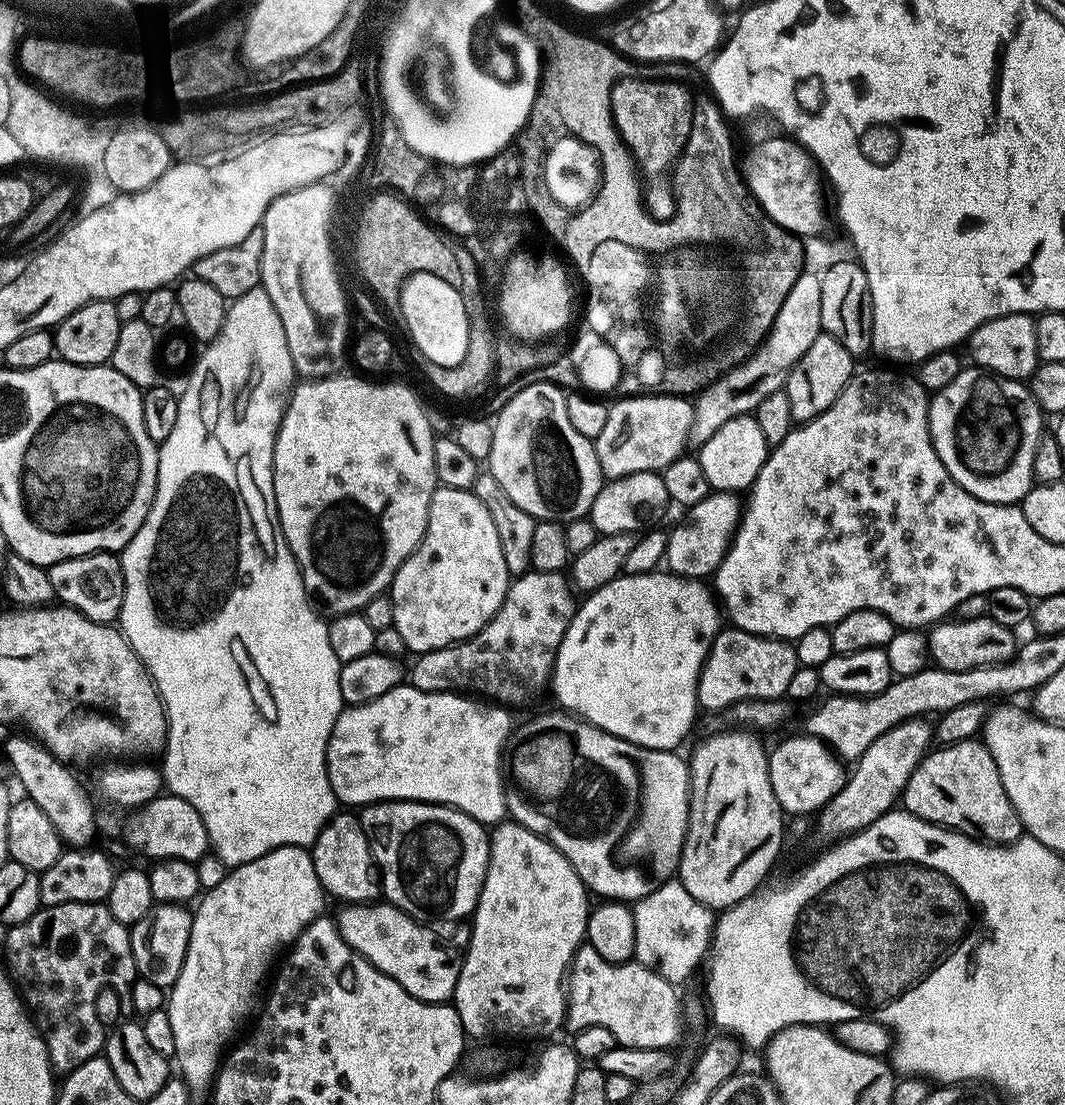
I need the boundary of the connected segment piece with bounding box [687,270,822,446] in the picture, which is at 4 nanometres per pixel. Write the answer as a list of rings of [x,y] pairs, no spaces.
[[[805,270],[794,282],[794,286],[790,287],[790,292],[782,303],[782,308],[778,310],[773,326],[764,337],[763,343],[745,362],[729,369],[719,380],[713,381],[695,397],[687,443],[693,446],[704,444],[719,428],[726,426],[730,418],[755,413],[762,398],[781,391],[785,387],[792,367],[821,336],[820,318],[820,276],[812,273],[811,270]]]

